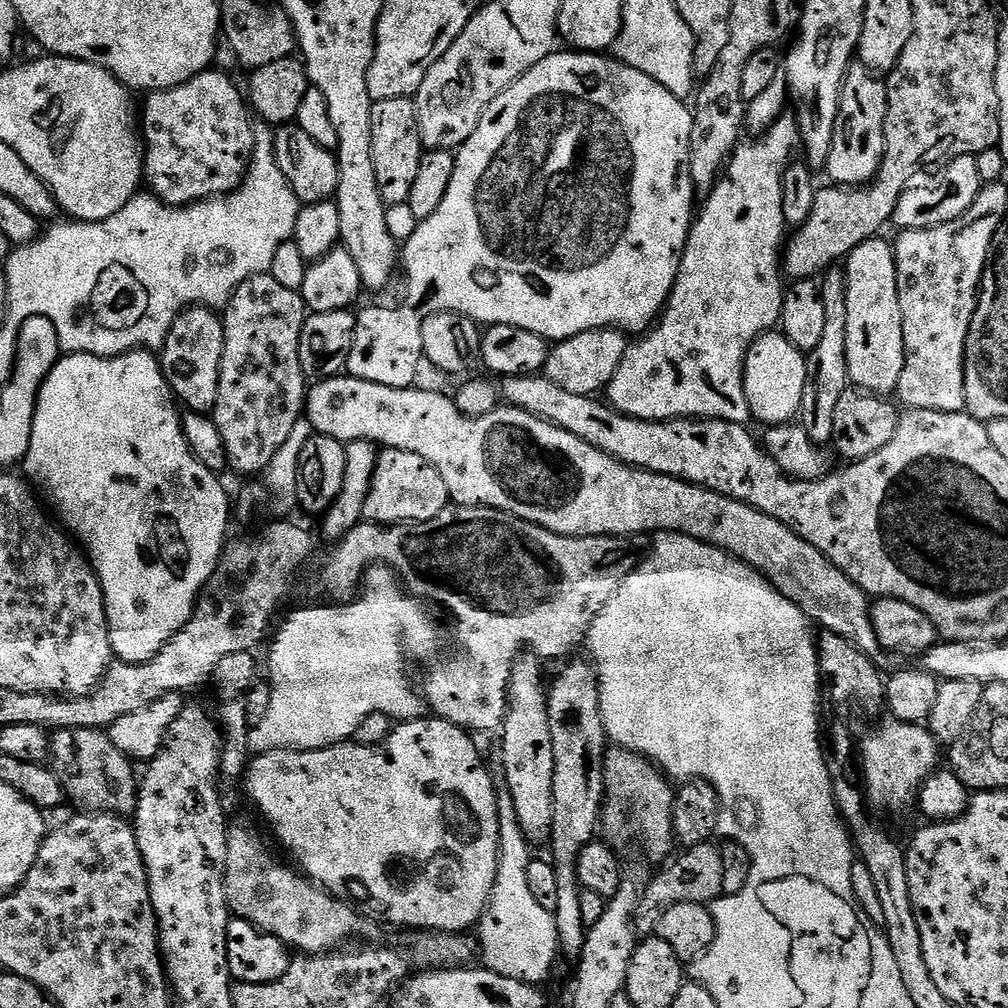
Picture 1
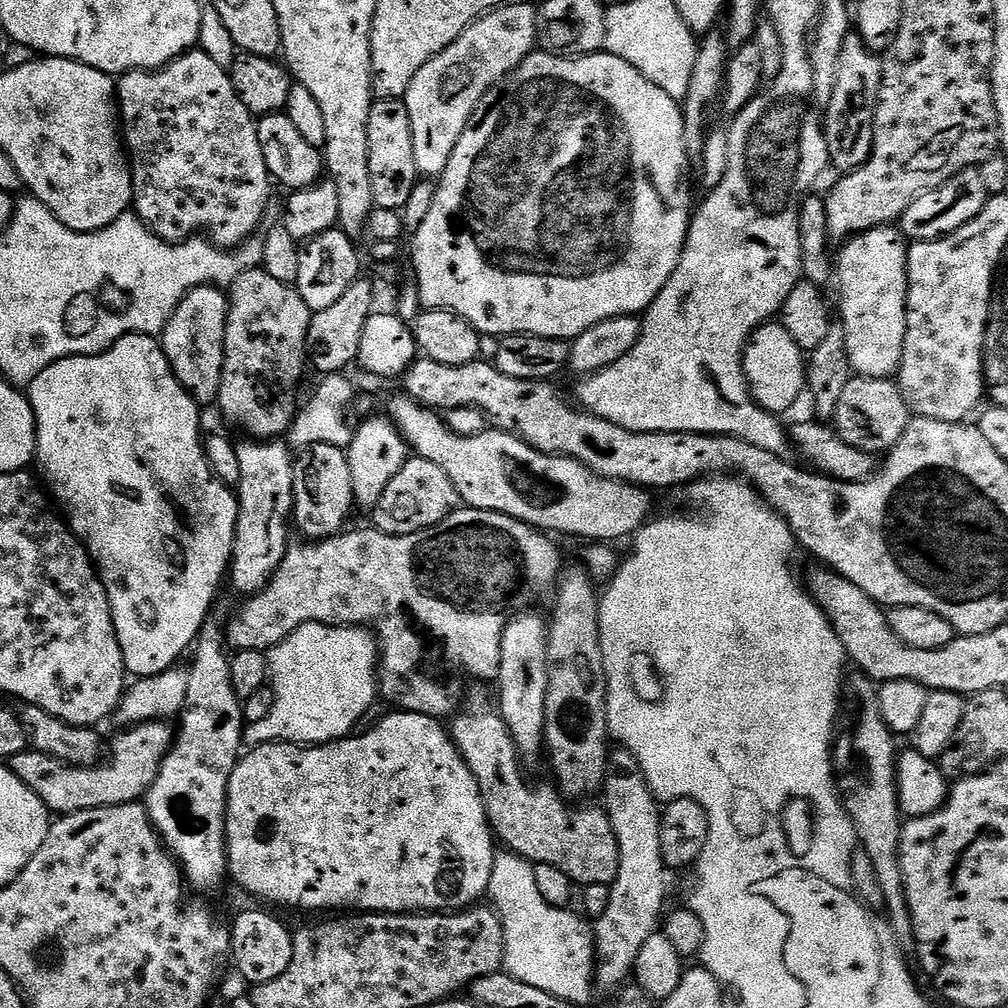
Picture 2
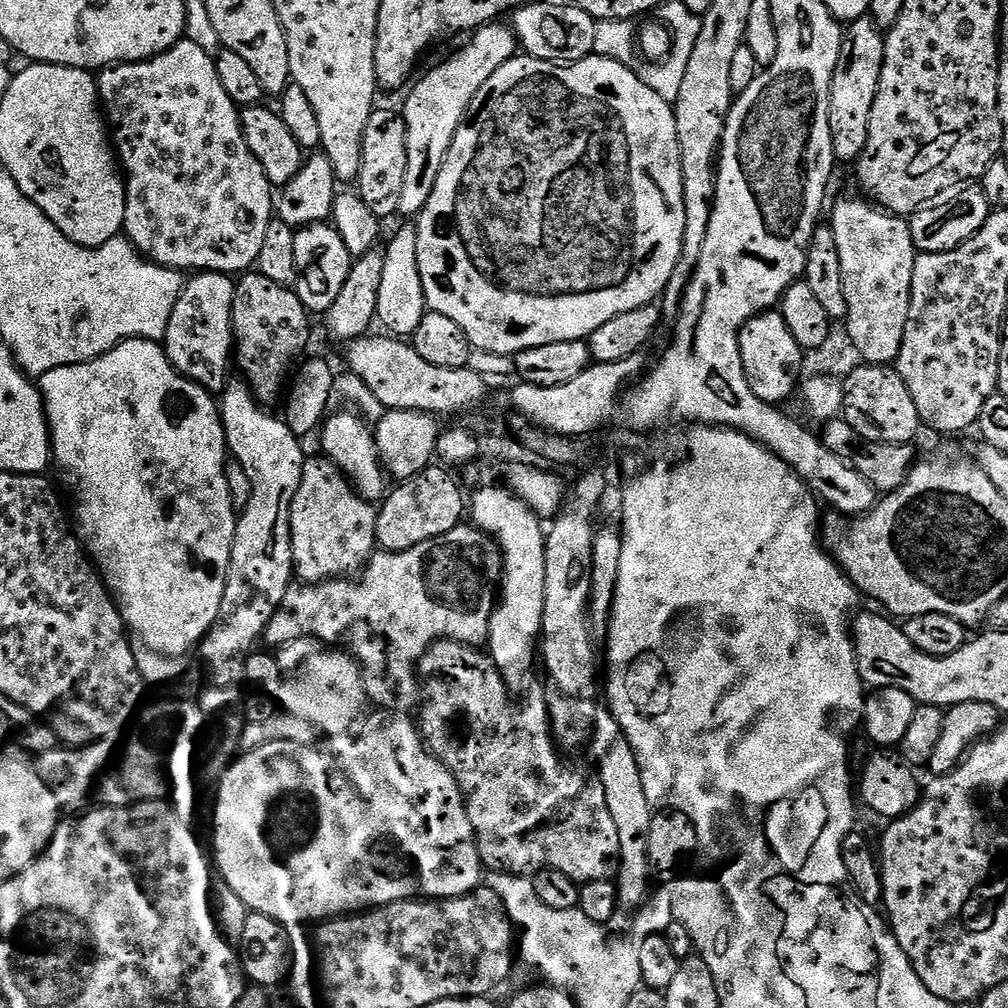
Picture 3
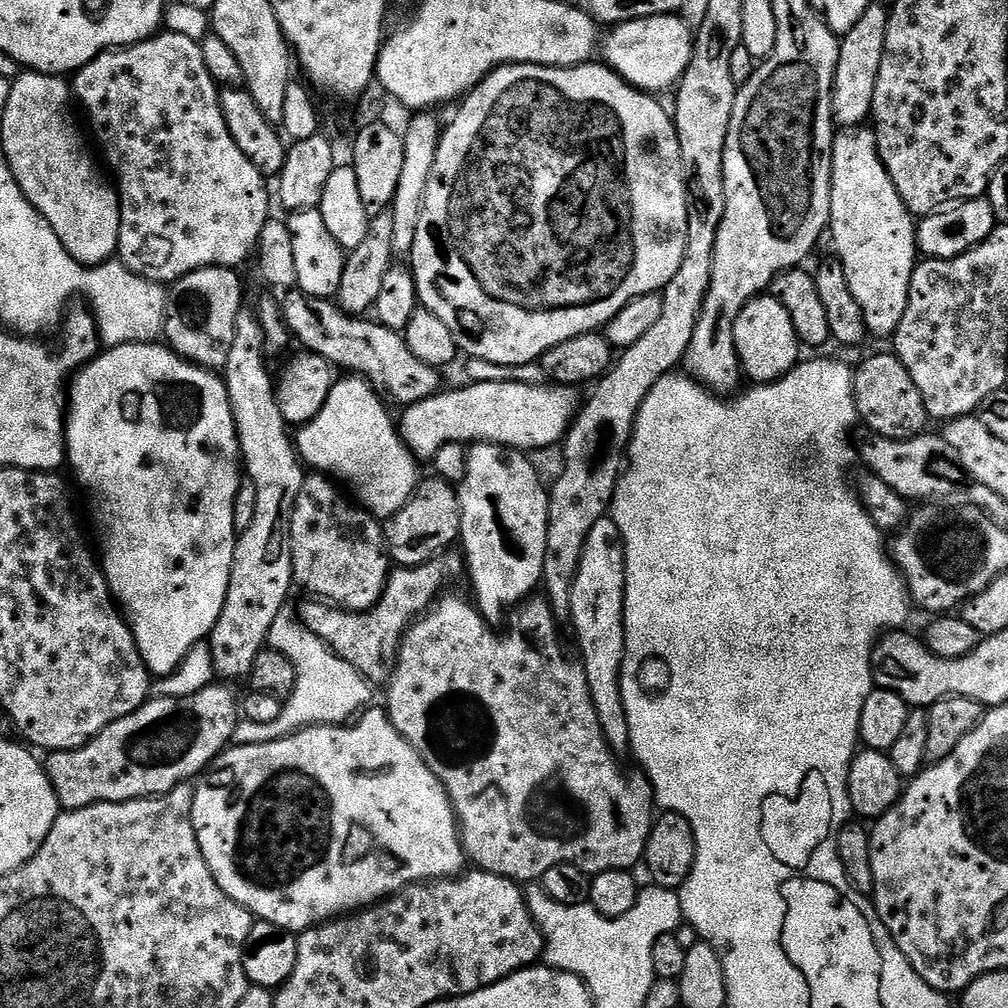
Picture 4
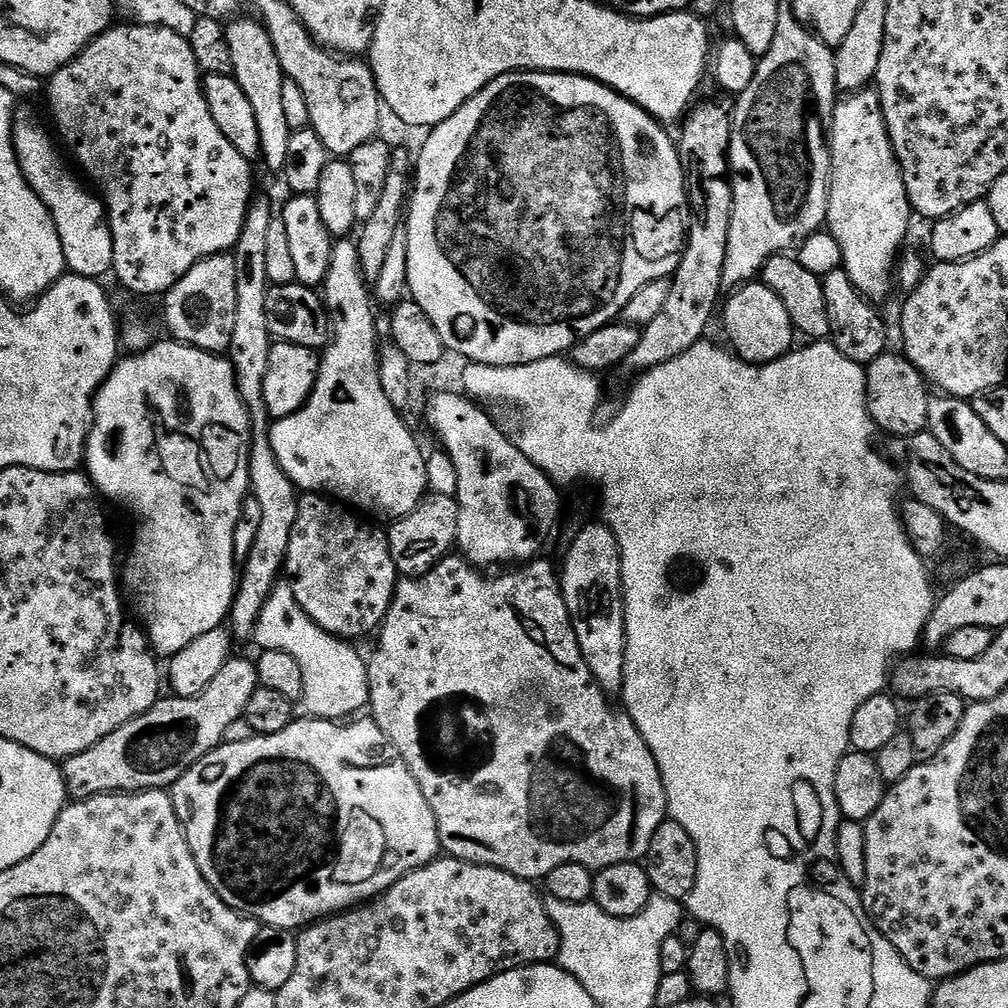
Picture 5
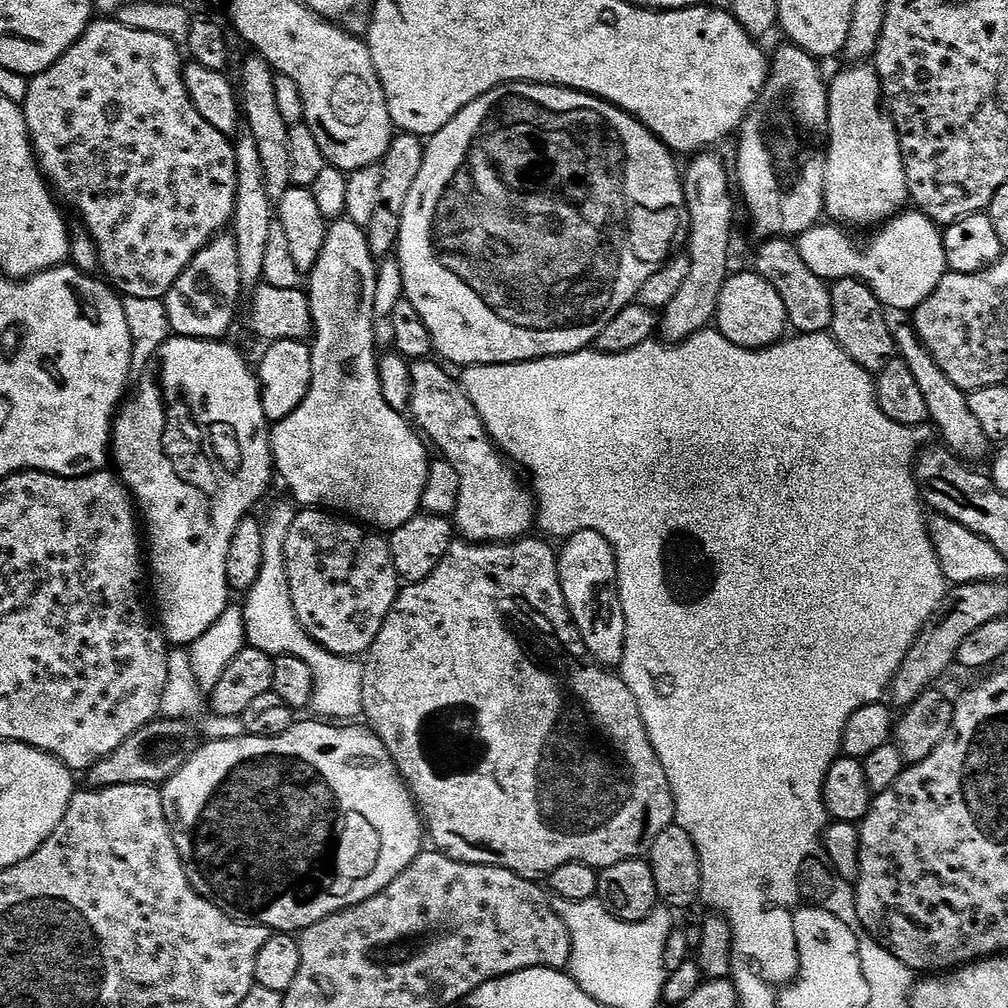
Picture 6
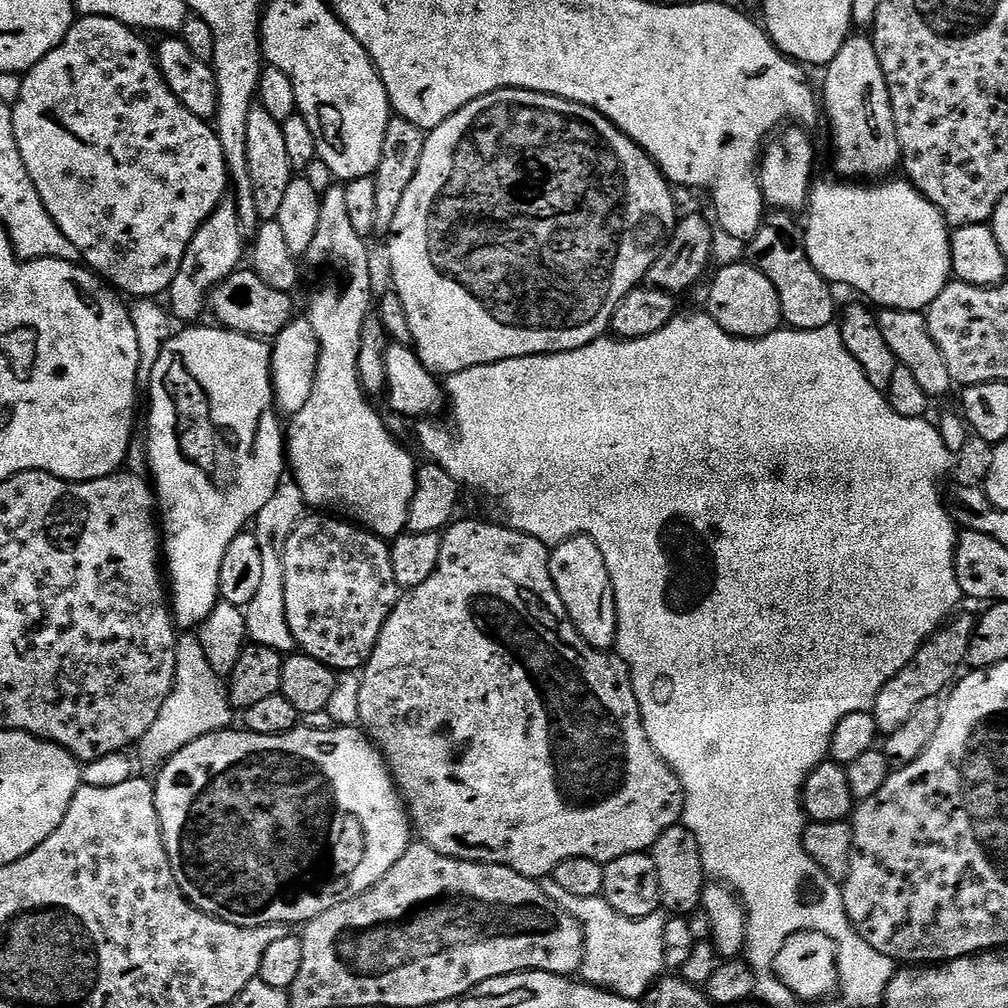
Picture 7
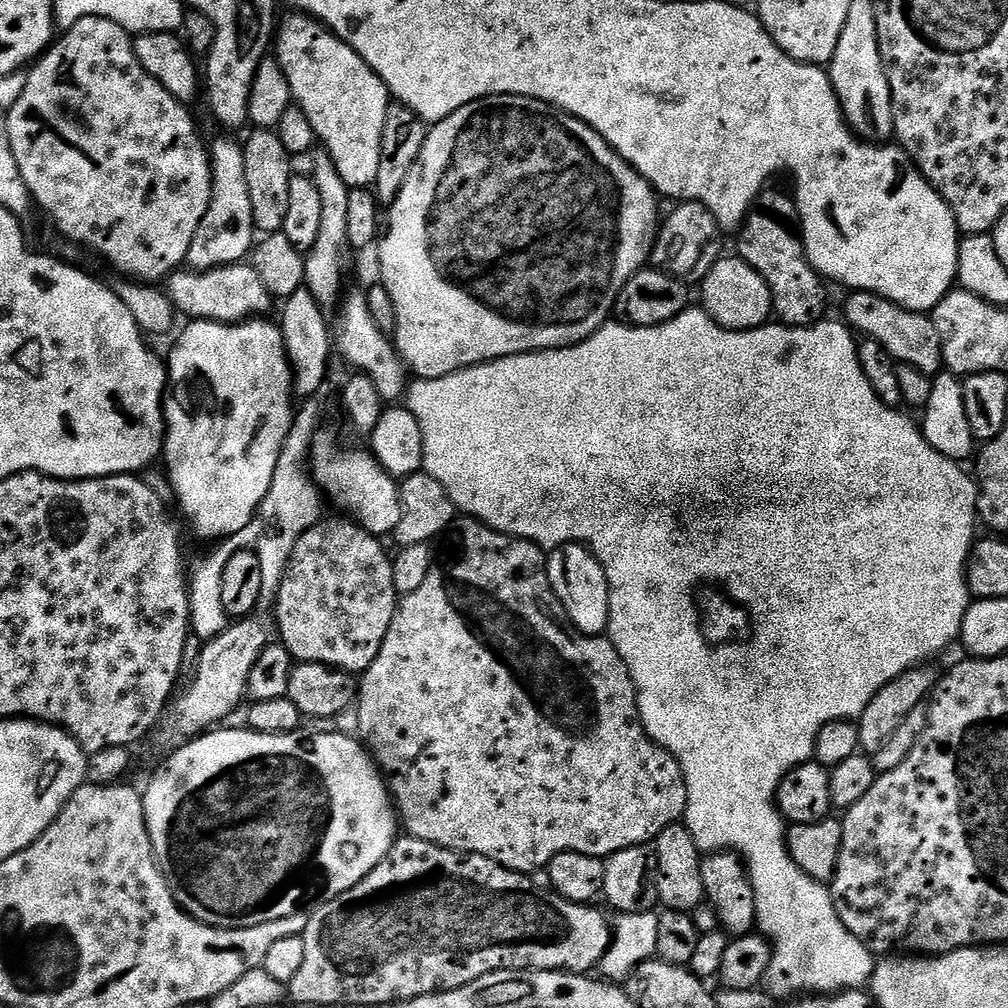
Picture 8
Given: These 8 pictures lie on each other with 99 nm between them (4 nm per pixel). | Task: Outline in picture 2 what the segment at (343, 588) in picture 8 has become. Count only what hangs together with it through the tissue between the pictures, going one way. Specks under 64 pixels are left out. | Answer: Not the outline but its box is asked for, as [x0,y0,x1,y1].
[292,445,354,541]

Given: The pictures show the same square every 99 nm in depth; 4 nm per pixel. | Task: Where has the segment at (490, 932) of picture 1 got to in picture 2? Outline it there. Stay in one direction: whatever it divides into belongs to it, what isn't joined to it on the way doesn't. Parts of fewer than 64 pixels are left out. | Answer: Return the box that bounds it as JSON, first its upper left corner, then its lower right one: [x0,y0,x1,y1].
[486,851,594,1006]

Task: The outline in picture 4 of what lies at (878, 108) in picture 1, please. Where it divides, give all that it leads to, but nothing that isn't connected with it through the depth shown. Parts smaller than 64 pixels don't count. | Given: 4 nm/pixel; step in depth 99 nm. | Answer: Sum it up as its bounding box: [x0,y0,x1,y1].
[832,2,888,129]

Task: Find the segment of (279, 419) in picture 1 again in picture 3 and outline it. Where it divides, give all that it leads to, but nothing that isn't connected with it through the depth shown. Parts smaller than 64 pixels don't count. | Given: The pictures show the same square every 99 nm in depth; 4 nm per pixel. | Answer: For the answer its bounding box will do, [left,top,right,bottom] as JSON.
[232,272,310,406]

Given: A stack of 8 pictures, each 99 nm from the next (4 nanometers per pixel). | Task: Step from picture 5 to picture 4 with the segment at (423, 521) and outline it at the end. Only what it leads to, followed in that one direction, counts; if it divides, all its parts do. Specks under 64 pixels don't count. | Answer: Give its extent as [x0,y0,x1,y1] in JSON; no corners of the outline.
[383,479,460,568]

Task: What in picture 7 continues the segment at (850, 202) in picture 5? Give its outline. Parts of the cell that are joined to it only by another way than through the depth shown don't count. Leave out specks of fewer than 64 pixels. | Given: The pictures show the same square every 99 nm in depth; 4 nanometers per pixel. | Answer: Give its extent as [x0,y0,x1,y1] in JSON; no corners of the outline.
[822,34,900,182]

